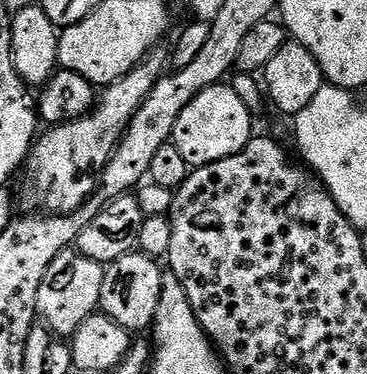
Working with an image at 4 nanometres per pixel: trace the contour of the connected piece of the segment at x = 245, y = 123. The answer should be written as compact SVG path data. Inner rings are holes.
M220 83L201 91L187 104L185 111L181 111L175 124L173 143L177 151L181 151L187 166L200 169L229 155L237 155L237 151L245 148L253 136L251 120L253 114L237 97L237 92L231 89L230 84Z

